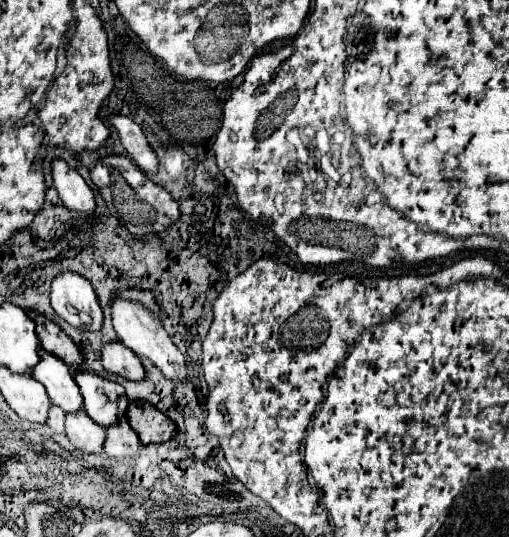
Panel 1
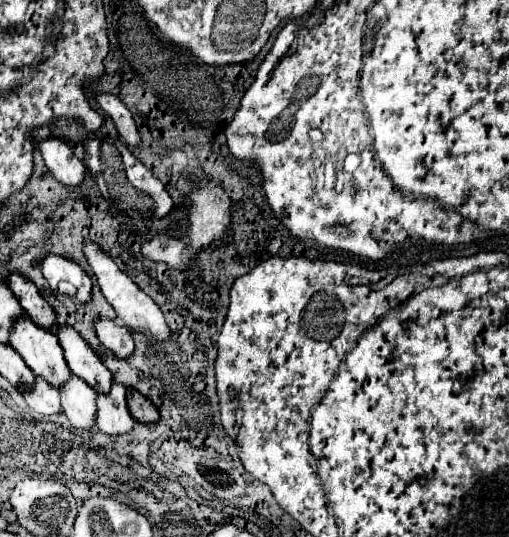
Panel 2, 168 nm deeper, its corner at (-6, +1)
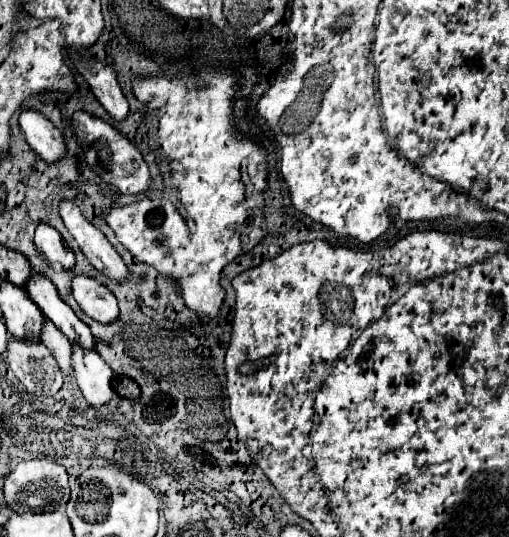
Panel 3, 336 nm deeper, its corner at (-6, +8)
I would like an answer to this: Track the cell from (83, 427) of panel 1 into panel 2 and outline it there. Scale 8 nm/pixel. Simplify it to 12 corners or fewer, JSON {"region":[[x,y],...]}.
{"region":[[72,375],[60,389],[62,413],[76,429],[96,427],[98,393]]}

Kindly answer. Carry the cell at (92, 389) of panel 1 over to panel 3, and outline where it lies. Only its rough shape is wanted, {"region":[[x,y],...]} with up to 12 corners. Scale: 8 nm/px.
{"region":[[42,274],[24,286],[68,340],[94,348],[90,328],[60,300],[56,286]]}

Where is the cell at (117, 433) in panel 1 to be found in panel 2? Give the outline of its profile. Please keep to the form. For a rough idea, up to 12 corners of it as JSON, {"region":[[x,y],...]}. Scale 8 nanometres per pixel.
{"region":[[114,383],[98,395],[98,429],[126,435],[136,419],[126,407],[126,387]]}

